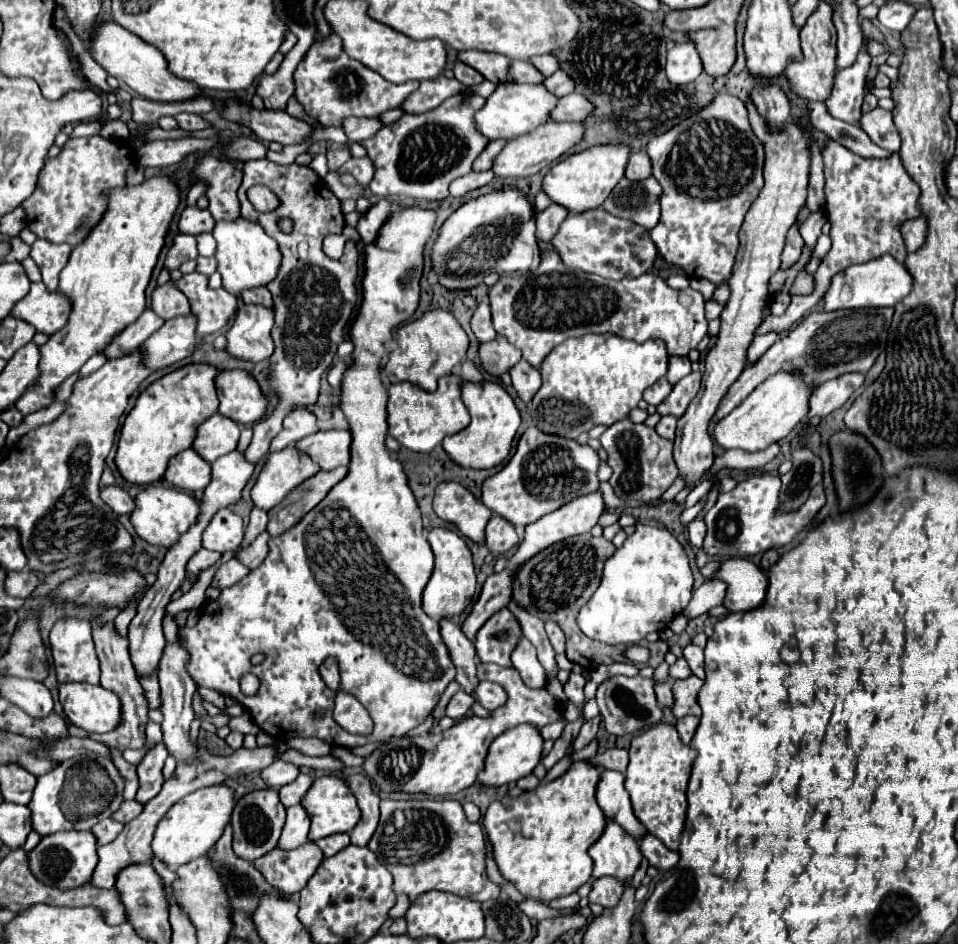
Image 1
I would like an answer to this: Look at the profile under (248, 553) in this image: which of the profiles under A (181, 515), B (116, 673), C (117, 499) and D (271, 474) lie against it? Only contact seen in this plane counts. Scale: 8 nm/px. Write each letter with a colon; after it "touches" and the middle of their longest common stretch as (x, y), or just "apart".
A: apart
B: apart
C: apart
D: apart

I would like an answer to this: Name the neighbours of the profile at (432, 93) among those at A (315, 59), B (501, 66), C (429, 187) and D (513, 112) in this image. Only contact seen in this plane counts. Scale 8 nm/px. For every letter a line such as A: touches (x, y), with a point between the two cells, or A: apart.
A: touches (410, 94)
B: apart
C: touches (436, 106)
D: apart

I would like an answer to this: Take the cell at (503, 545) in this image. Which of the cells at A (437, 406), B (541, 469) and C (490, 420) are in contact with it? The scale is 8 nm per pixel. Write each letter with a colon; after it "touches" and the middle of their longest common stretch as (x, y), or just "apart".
A: apart
B: touches (507, 520)
C: apart

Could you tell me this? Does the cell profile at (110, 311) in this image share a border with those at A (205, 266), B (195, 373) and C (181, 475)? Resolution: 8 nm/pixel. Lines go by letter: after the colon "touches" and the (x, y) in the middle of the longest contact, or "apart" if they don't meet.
A: apart
B: apart
C: apart

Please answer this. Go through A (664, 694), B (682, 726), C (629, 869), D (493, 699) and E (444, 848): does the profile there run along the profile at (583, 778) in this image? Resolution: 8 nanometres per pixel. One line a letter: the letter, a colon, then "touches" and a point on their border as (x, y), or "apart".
A: apart
B: apart
C: touches (593, 844)
D: apart
E: touches (485, 832)

